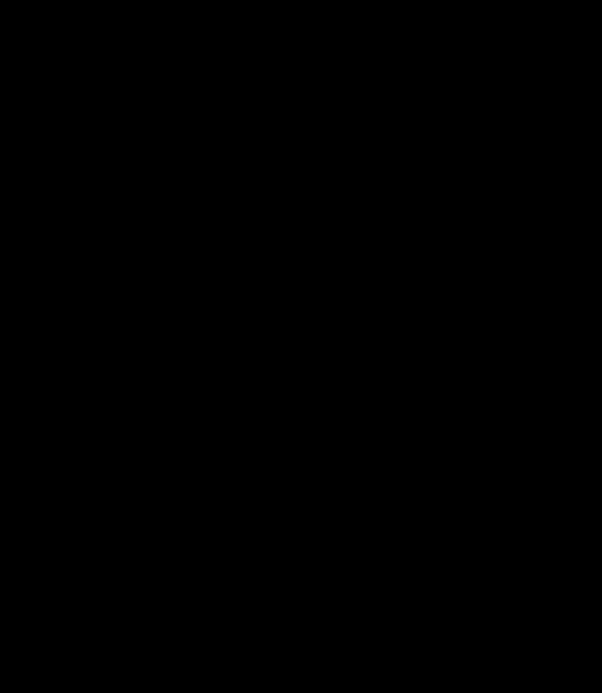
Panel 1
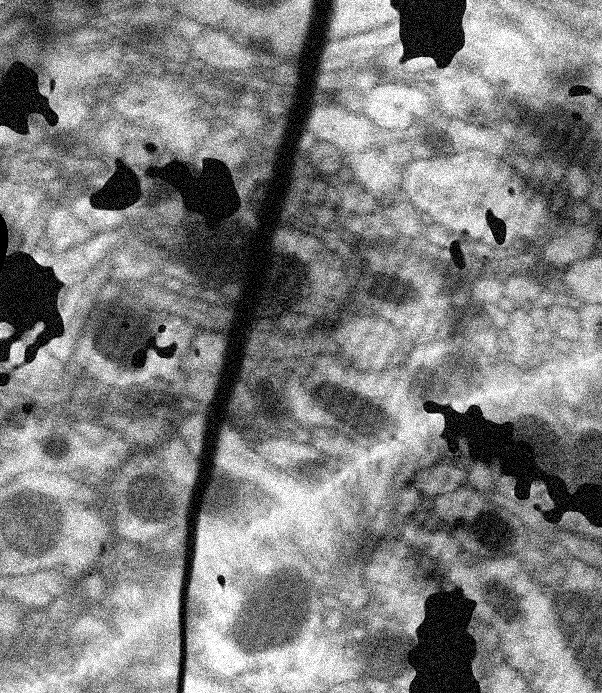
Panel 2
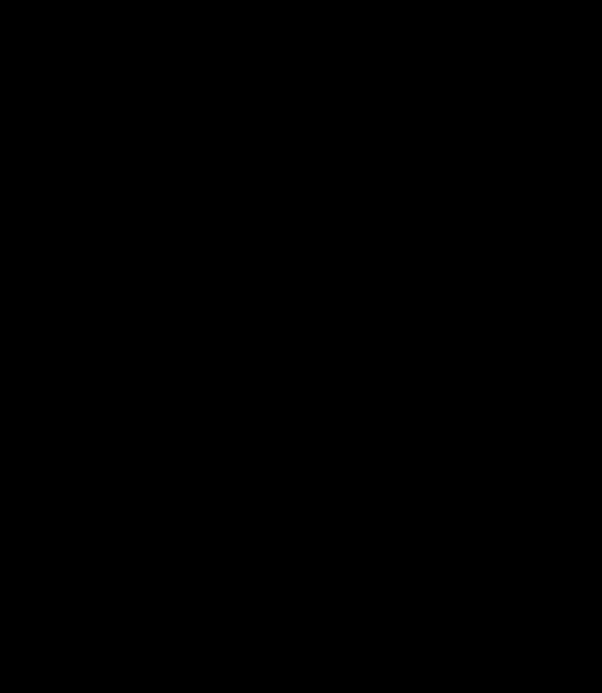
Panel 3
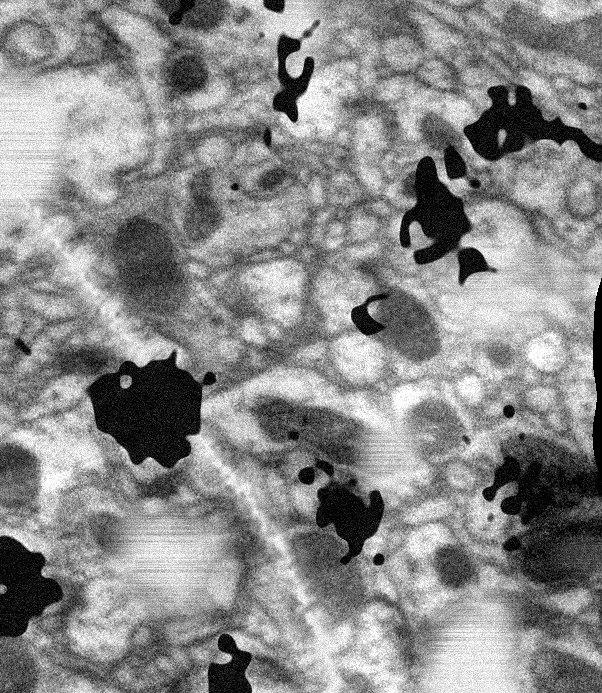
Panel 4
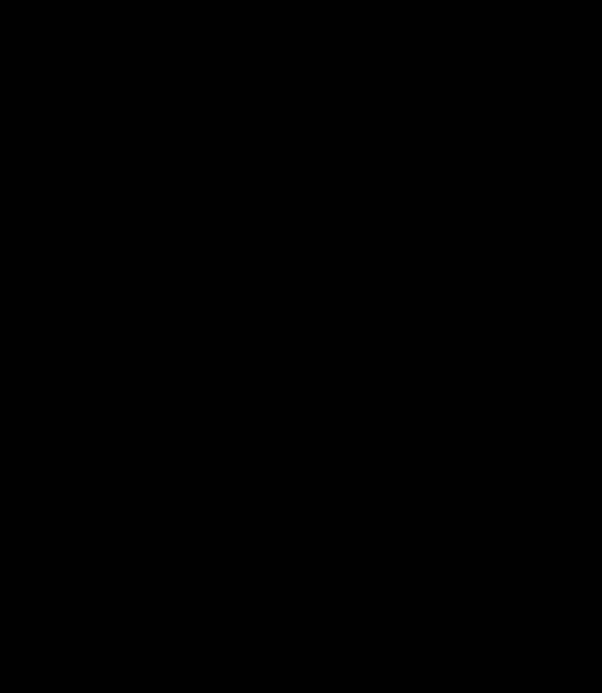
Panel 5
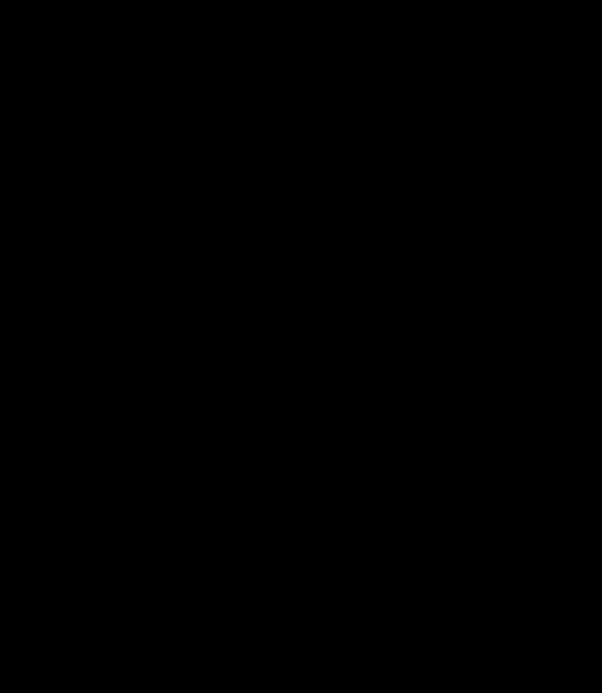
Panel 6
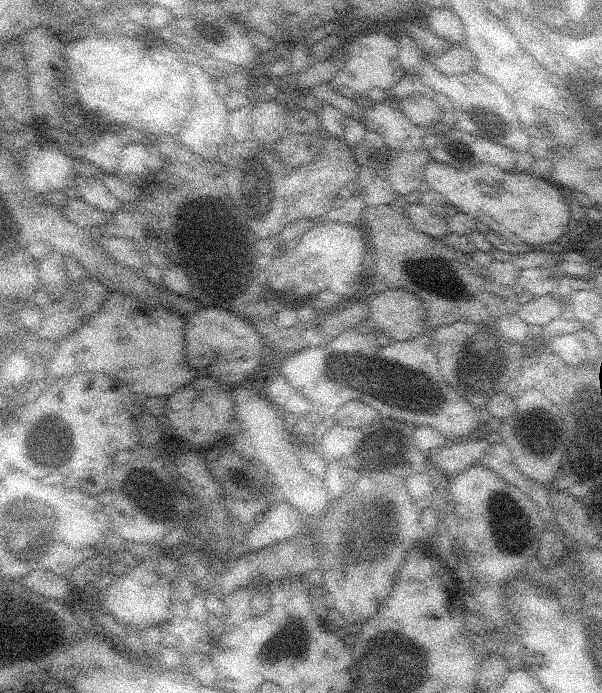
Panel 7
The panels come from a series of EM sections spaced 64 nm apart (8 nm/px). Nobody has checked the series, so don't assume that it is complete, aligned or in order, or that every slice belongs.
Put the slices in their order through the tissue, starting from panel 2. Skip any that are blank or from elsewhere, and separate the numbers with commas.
2, 7, 4

